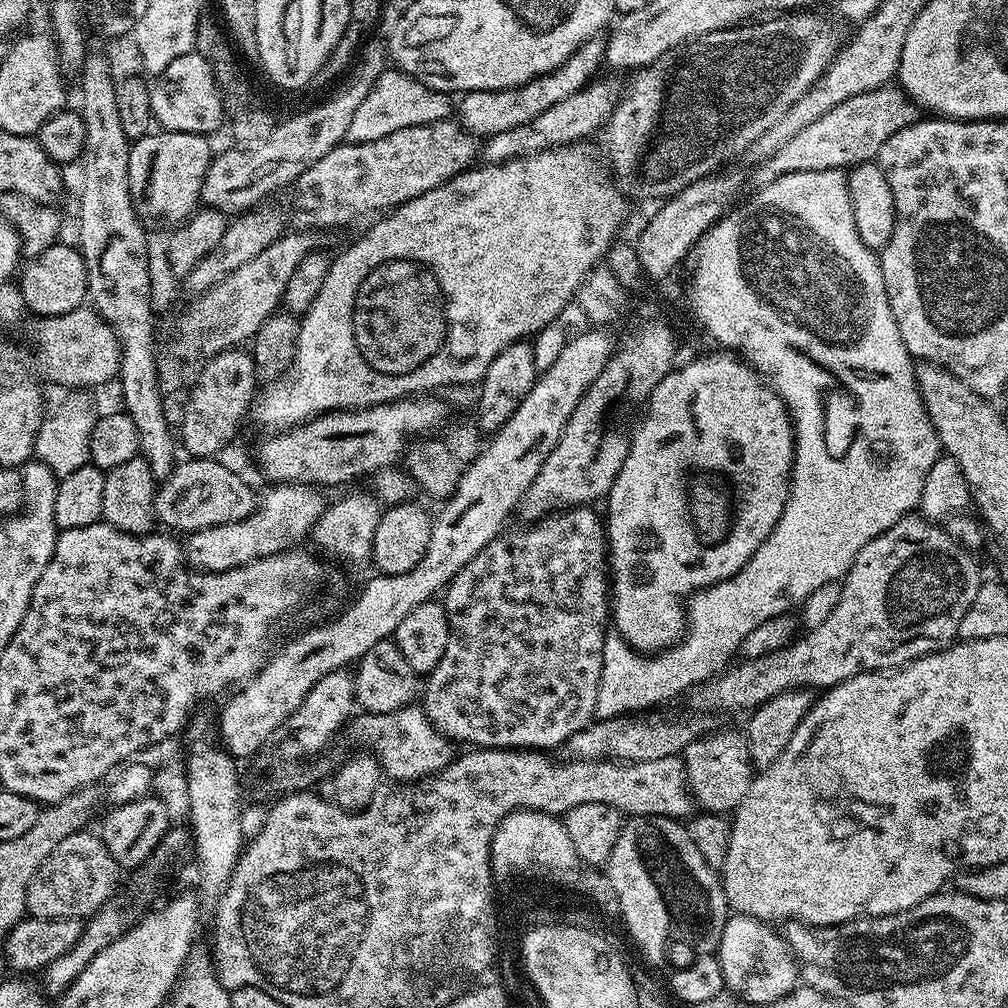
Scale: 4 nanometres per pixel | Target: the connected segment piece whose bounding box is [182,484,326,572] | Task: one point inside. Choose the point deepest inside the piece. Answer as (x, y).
(285, 516)

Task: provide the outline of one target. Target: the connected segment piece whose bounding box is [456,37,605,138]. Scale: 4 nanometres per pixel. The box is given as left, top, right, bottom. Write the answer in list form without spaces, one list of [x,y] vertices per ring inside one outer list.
[[[592,37],[568,56],[562,66],[555,68],[538,79],[532,79],[521,87],[503,88],[500,91],[472,91],[465,93],[457,103],[456,114],[465,132],[478,138],[487,138],[502,130],[514,130],[514,126],[525,125],[531,119],[542,114],[557,102],[576,93],[587,85],[594,73],[604,62],[605,41],[601,37]]]

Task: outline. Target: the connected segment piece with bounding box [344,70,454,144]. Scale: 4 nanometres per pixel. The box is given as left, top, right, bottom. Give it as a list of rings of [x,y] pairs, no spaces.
[[[386,70],[376,79],[362,106],[358,106],[344,139],[350,144],[374,142],[378,138],[394,134],[394,130],[406,130],[406,126],[422,126],[430,122],[447,120],[454,112],[453,101],[448,100],[451,100],[449,93],[434,90],[402,71]]]

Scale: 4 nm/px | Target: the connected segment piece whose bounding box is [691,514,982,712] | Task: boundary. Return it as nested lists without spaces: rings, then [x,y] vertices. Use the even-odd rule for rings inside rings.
[[[919,514],[904,516],[894,522],[890,530],[862,546],[848,567],[847,576],[843,577],[842,598],[838,598],[838,606],[834,606],[830,618],[826,618],[822,626],[811,629],[805,640],[793,639],[791,644],[774,654],[762,654],[762,658],[733,663],[727,670],[699,685],[691,693],[693,702],[712,712],[740,712],[743,708],[755,710],[783,692],[827,690],[863,672],[895,670],[920,656],[940,652],[959,637],[962,614],[970,610],[970,602],[974,602],[974,594],[978,594],[980,589],[982,577],[975,558],[971,551],[950,538],[939,523],[925,520]]]

